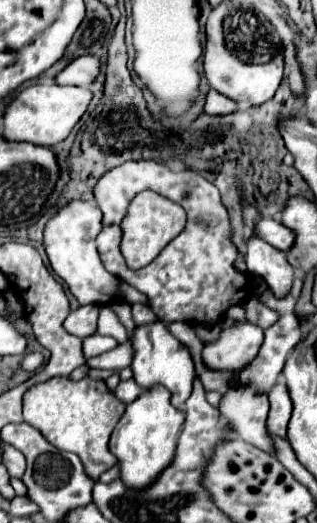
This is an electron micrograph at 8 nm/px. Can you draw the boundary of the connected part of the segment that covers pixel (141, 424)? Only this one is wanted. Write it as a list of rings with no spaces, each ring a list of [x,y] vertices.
[[[154,385],[142,391],[138,399],[126,405],[126,413],[110,437],[110,451],[118,457],[120,477],[128,487],[148,487],[170,465],[184,419],[186,413],[170,403],[170,393],[162,385]]]

